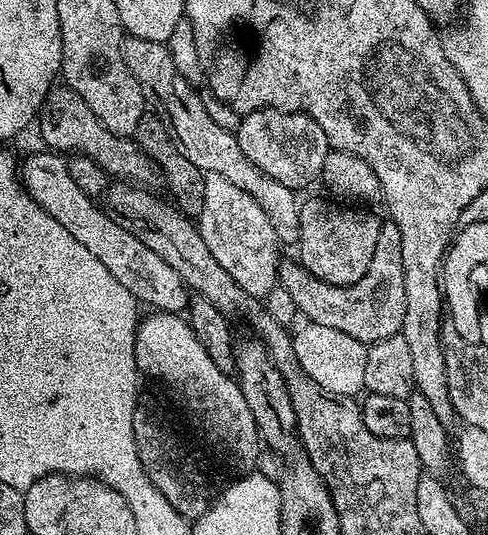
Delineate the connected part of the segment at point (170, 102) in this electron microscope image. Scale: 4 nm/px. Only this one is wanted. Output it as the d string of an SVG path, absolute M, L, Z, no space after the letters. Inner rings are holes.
M126 35L122 40L122 56L124 65L128 65L132 77L136 77L153 114L159 115L166 122L166 126L178 140L178 147L184 157L188 157L188 161L192 161L192 165L196 165L202 172L220 173L220 177L232 181L236 189L244 189L244 193L251 195L256 205L264 209L268 221L272 221L272 229L276 229L279 244L297 244L302 203L294 196L297 195L295 188L280 185L280 181L268 177L268 173L260 173L260 169L256 169L256 165L252 165L248 157L244 157L244 149L238 147L237 134L216 125L208 117L199 92L183 75L178 74L169 46L156 41L144 41L135 35Z

